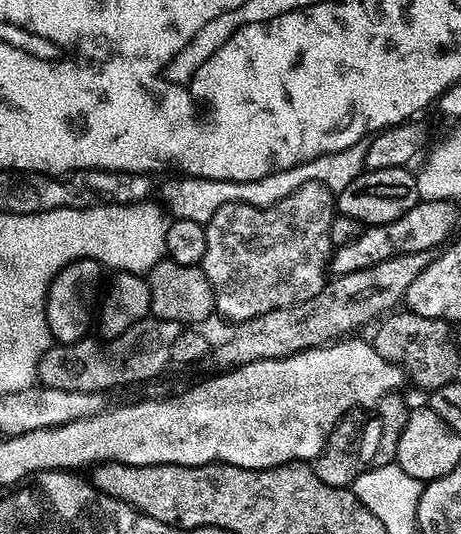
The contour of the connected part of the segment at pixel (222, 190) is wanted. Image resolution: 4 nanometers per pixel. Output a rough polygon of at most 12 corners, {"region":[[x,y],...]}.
{"region":[[368,138],[257,181],[166,178],[172,218],[205,225],[223,204],[271,207],[307,183],[338,193],[366,168]]}

